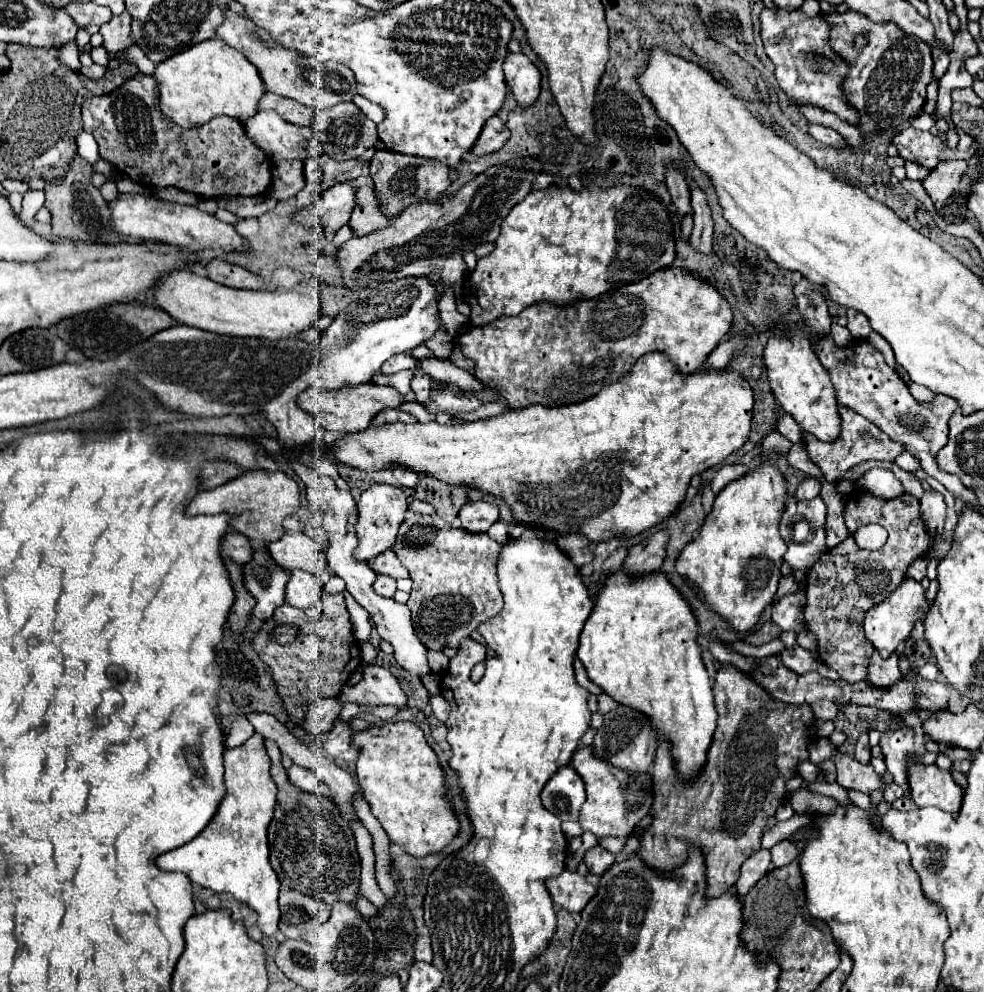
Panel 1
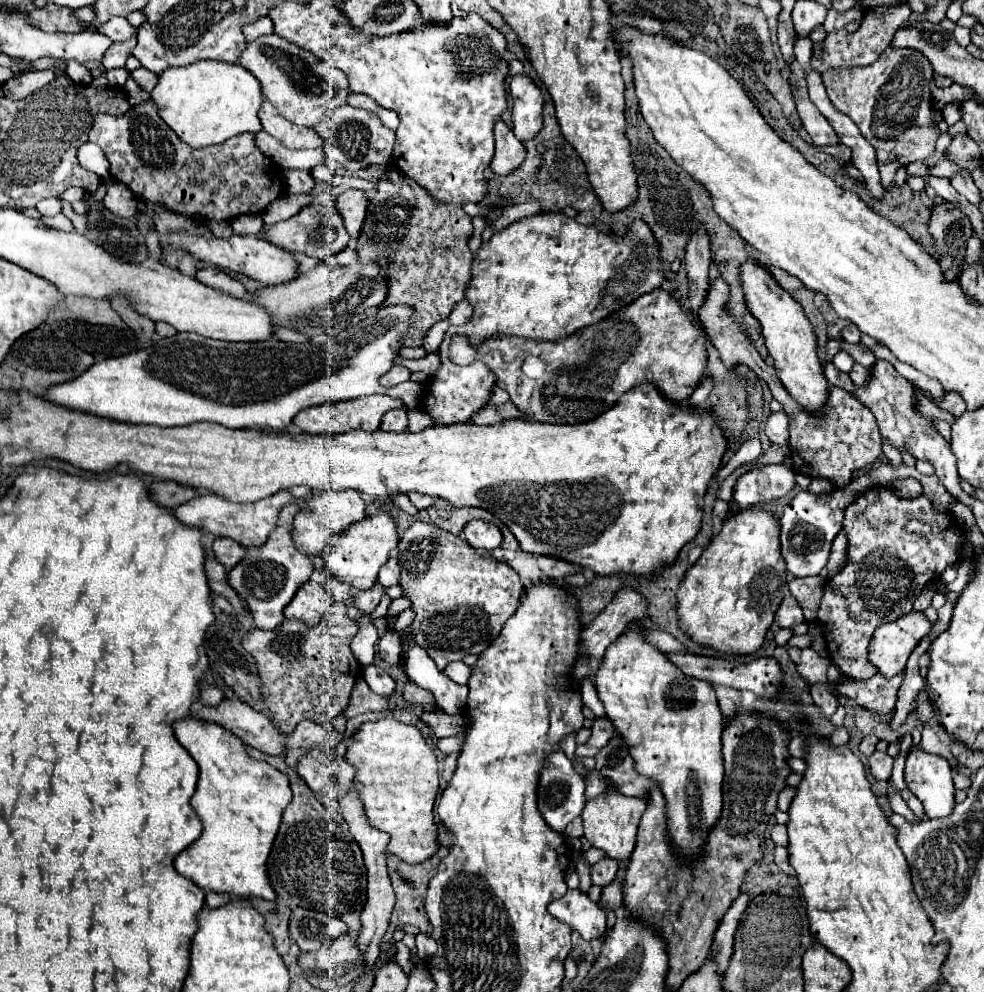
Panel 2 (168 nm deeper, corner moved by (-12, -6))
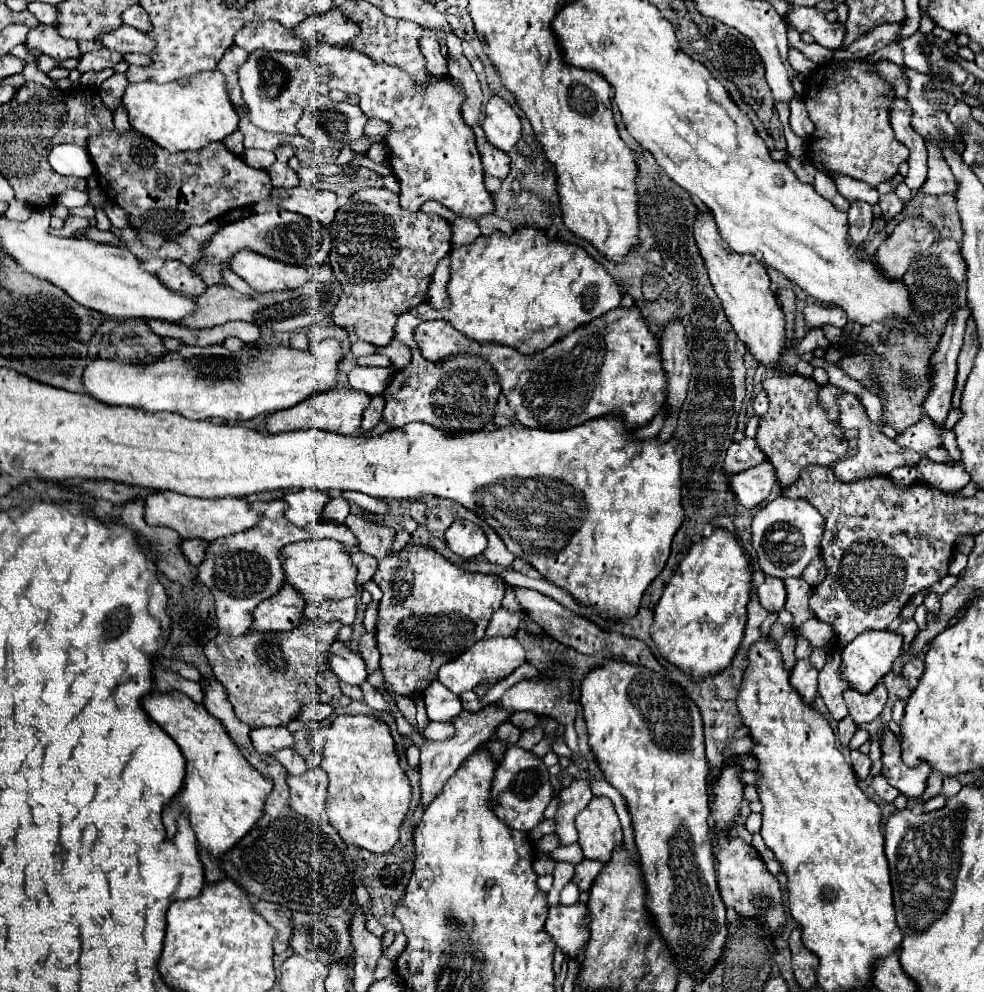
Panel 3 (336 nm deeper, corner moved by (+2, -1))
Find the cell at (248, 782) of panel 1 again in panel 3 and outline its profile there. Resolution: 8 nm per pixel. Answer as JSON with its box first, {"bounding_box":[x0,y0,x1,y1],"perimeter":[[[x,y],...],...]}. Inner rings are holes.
{"bounding_box":[142,692,272,858],"perimeter":[[[154,692],[142,702],[150,718],[170,738],[174,738],[186,758],[184,786],[164,808],[166,838],[172,840],[176,836],[176,820],[182,814],[188,814],[198,846],[208,850],[214,858],[222,858],[228,850],[232,850],[232,846],[236,846],[238,838],[244,838],[244,834],[252,830],[260,814],[264,814],[264,802],[272,790],[272,780],[264,778],[264,774],[256,772],[256,768],[248,764],[224,726],[220,726],[220,722],[216,722],[202,704],[192,702],[180,692]]]}

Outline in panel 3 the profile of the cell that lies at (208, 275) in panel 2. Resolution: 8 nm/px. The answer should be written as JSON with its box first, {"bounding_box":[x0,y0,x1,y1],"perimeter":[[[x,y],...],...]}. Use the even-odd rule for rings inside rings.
{"bounding_box":[156,262,208,298],"perimeter":[[[164,262],[164,266],[156,272],[156,276],[174,292],[186,294],[186,296],[194,296],[198,298],[200,294],[204,294],[208,290],[206,282],[194,272],[190,270],[186,264],[182,262]]]}

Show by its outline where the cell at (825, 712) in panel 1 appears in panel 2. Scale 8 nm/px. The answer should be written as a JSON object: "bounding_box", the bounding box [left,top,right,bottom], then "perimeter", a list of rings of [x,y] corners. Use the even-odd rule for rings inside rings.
{"bounding_box":[810,683,838,717],"perimeter":[[[816,683],[810,687],[810,695],[816,707],[820,709],[820,713],[824,713],[826,717],[832,717],[832,713],[838,709],[838,699],[834,693],[820,693],[820,691],[834,691],[834,689],[828,687],[826,683]]]}

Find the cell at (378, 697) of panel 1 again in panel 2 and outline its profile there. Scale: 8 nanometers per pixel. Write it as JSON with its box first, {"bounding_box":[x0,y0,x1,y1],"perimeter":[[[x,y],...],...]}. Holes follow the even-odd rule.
{"bounding_box":[362,665,396,697],"perimeter":[[[376,665],[364,667],[362,677],[364,677],[364,681],[368,683],[368,687],[370,687],[376,695],[390,697],[390,695],[394,693],[394,689],[396,689],[396,683],[390,679],[390,675],[388,675],[384,669],[376,667]]]}

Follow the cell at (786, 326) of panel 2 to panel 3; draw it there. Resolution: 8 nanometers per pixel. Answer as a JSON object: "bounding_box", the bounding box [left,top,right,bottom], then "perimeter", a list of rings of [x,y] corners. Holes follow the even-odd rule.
{"bounding_box":[694,214,786,368],"perimeter":[[[698,214],[694,222],[694,238],[698,244],[698,250],[704,258],[710,282],[714,286],[714,292],[722,300],[724,312],[734,326],[738,338],[748,346],[752,356],[764,366],[764,368],[776,368],[780,364],[784,342],[786,342],[786,318],[784,312],[776,300],[776,294],[772,290],[766,266],[748,254],[736,254],[734,250],[728,250],[724,238],[720,238],[720,232],[716,230],[716,224],[712,216]]]}

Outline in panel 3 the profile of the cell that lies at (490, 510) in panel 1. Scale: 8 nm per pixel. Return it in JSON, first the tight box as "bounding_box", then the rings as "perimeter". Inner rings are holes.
{"bounding_box":[446,520,486,558],"perimeter":[[[456,520],[446,530],[446,542],[450,550],[462,558],[474,558],[480,556],[486,548],[484,530],[468,520]]]}

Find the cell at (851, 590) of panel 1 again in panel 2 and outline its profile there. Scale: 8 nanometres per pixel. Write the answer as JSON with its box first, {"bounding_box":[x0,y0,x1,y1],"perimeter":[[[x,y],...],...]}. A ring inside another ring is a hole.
{"bounding_box":[818,487,964,679],"perimeter":[[[872,487],[858,495],[844,511],[844,533],[848,539],[848,563],[834,579],[826,581],[824,597],[818,609],[818,623],[824,631],[830,661],[838,665],[846,677],[868,679],[876,675],[874,667],[870,667],[866,659],[872,633],[880,625],[896,621],[898,617],[912,611],[912,603],[922,593],[922,589],[932,579],[938,579],[946,567],[958,561],[958,549],[964,537],[954,517],[936,511],[926,495],[916,499],[902,499],[890,487]]]}

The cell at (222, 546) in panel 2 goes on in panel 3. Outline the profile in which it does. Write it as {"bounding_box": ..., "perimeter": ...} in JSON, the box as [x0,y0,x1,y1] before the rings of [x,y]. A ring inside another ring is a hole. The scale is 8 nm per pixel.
{"bounding_box":[182,538,210,566],"perimeter":[[[194,538],[194,540],[184,540],[182,542],[182,552],[186,554],[186,558],[190,560],[190,564],[194,564],[194,566],[200,566],[202,562],[204,562],[204,558],[206,558],[206,548],[208,548],[210,544],[206,542],[206,540],[198,540],[198,538]]]}

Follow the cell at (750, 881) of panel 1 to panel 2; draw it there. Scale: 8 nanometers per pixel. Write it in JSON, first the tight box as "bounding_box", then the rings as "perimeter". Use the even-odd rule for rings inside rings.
{"bounding_box":[710,893,750,973],"perimeter":[[[742,893],[732,907],[726,911],[726,915],[722,917],[716,933],[714,933],[714,945],[710,951],[710,957],[718,961],[718,969],[720,973],[724,973],[728,969],[730,957],[732,957],[732,941],[734,941],[734,931],[738,925],[738,919],[742,915],[742,911],[746,909],[746,903],[750,901],[750,897],[746,893]]]}

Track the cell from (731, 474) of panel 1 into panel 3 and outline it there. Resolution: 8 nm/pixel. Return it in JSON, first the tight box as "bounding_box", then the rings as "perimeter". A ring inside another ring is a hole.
{"bounding_box":[730,460,776,508],"perimeter":[[[768,460],[730,476],[730,490],[736,502],[744,508],[758,506],[762,500],[768,498],[776,484],[776,472],[772,470],[772,464]]]}

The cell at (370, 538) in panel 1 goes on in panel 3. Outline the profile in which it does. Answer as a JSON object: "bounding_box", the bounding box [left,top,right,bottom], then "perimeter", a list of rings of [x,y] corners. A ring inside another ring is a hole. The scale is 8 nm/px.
{"bounding_box":[280,540,358,602],"perimeter":[[[306,540],[306,542],[296,542],[290,546],[284,546],[280,550],[282,554],[282,564],[286,572],[286,582],[292,584],[304,598],[306,602],[318,602],[322,598],[334,598],[342,600],[348,596],[356,594],[356,574],[358,568],[350,560],[350,552],[344,550],[344,544],[338,540]]]}

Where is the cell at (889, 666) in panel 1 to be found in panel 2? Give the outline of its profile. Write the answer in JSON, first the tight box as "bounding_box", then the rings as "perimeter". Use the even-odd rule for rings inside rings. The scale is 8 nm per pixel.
{"bounding_box":[836,673,902,715],"perimeter":[[[876,673],[866,681],[854,681],[854,679],[848,679],[844,683],[840,681],[836,687],[844,697],[852,699],[858,707],[886,715],[894,709],[900,683],[902,675],[896,675],[894,679],[882,679],[882,675]]]}

